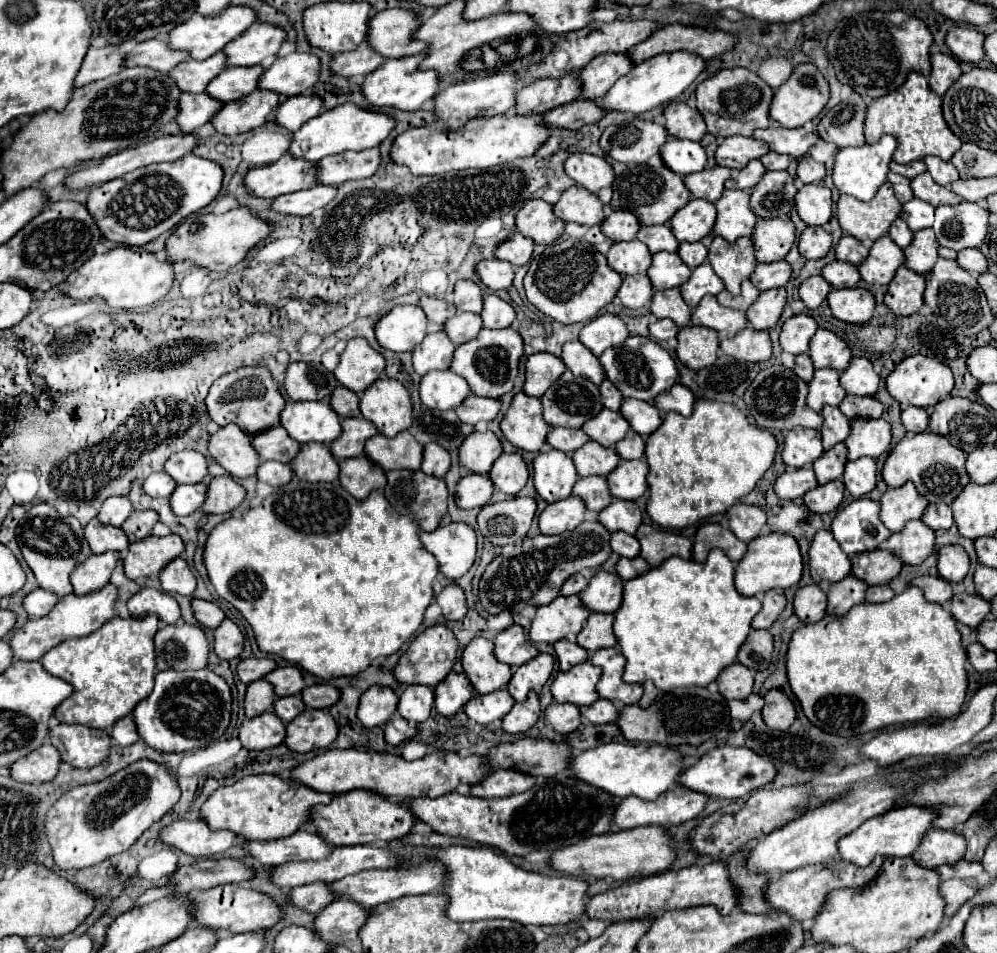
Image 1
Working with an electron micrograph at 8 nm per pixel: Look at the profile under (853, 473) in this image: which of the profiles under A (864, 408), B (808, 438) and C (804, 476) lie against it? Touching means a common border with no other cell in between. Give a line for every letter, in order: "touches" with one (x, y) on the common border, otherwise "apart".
A: apart
B: apart
C: apart

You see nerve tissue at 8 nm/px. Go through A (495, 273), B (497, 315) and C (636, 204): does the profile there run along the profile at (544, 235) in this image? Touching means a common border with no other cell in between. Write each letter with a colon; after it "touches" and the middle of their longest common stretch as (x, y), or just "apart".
A: apart
B: apart
C: apart

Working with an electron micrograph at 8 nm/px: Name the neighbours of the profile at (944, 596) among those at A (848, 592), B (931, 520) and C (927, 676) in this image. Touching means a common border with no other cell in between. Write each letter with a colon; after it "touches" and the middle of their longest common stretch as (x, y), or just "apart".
A: apart
B: apart
C: touches (924, 596)

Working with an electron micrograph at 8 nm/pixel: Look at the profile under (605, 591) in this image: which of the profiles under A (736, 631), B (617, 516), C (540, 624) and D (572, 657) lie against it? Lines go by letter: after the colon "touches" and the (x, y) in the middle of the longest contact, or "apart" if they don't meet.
A: touches (621, 597)
B: apart
C: touches (583, 603)
D: apart

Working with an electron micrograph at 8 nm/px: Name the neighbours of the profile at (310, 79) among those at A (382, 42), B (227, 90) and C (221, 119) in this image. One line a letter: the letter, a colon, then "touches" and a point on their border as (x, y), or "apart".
A: apart
B: touches (259, 79)
C: touches (271, 90)

